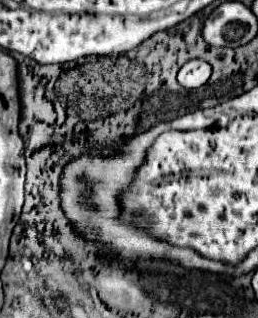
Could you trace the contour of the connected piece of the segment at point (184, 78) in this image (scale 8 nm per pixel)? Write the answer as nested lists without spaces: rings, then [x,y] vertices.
[[[192,59],[178,71],[178,83],[188,91],[198,89],[210,79],[210,71],[212,71],[212,67],[206,61]]]

